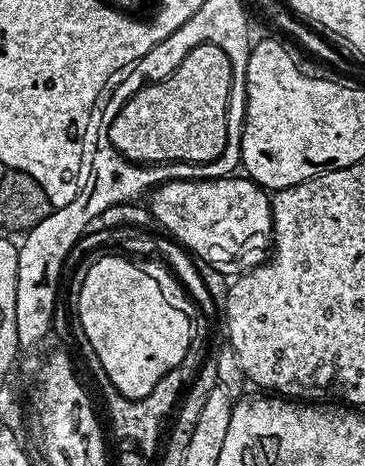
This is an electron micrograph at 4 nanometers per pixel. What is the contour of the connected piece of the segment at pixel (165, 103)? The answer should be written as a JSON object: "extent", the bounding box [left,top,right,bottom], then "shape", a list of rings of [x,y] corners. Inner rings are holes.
{"extent":[112,43,234,169],"shape":[[[202,43],[187,52],[178,68],[160,82],[152,82],[151,89],[144,90],[122,109],[116,126],[112,126],[113,145],[118,151],[133,159],[137,169],[166,166],[212,166],[224,158],[228,150],[229,113],[233,90],[234,68],[230,68],[230,56],[215,44]]]}

